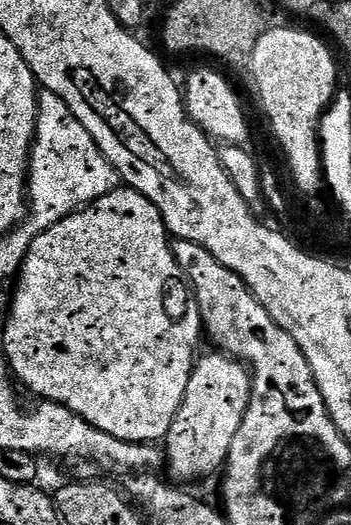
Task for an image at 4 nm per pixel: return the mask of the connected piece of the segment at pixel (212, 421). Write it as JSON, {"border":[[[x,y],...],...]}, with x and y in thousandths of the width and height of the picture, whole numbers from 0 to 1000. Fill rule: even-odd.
{"border":[[[607,670],[558,684],[544,724],[533,724],[533,747],[499,800],[487,808],[481,827],[464,836],[464,857],[476,867],[476,895],[504,910],[538,918],[547,910],[584,910],[632,893],[650,882],[658,846],[681,823],[709,783],[709,764],[721,752],[721,716],[701,691],[638,672]]]}

